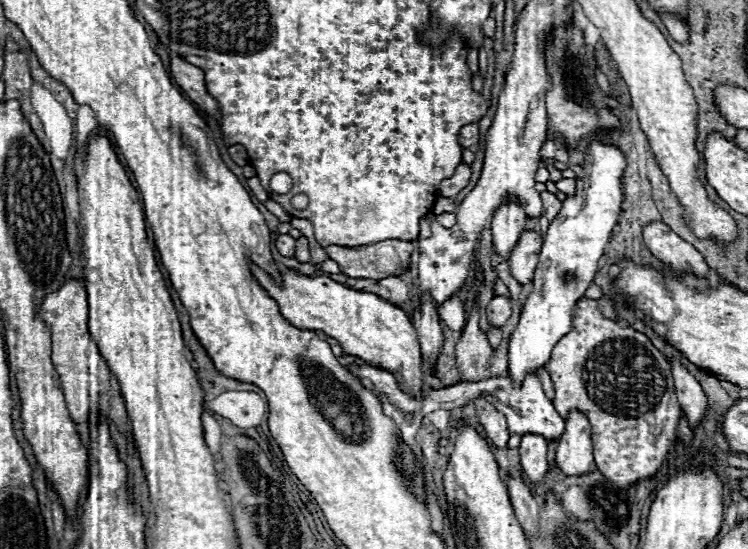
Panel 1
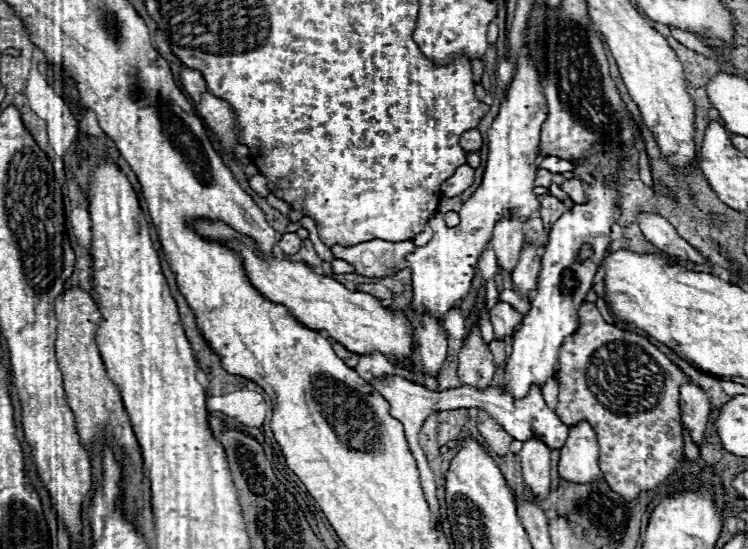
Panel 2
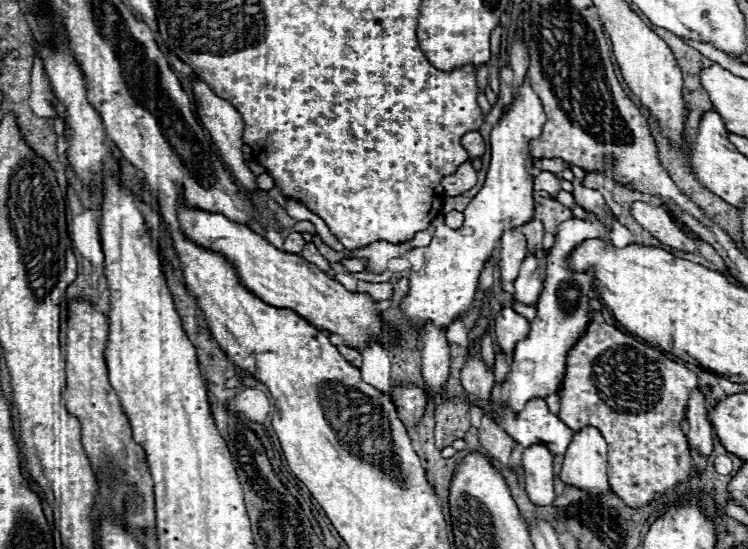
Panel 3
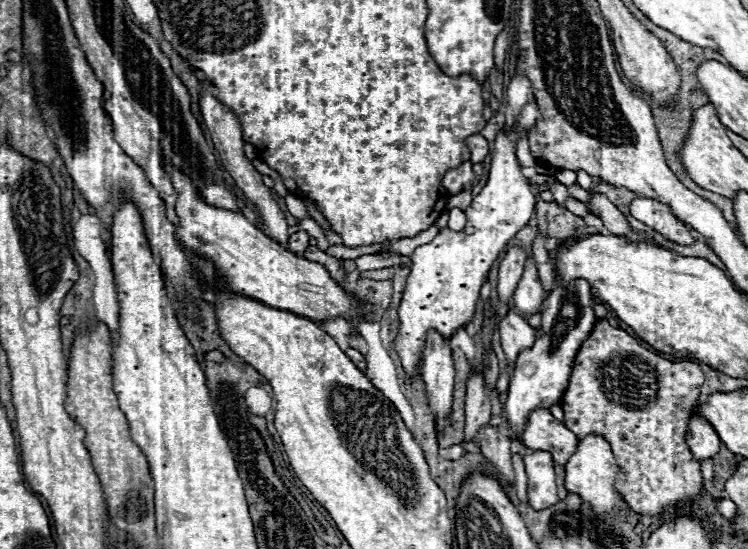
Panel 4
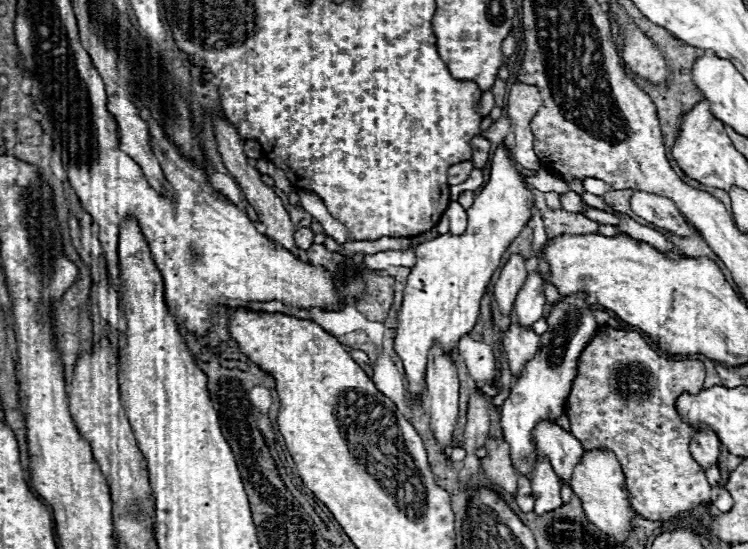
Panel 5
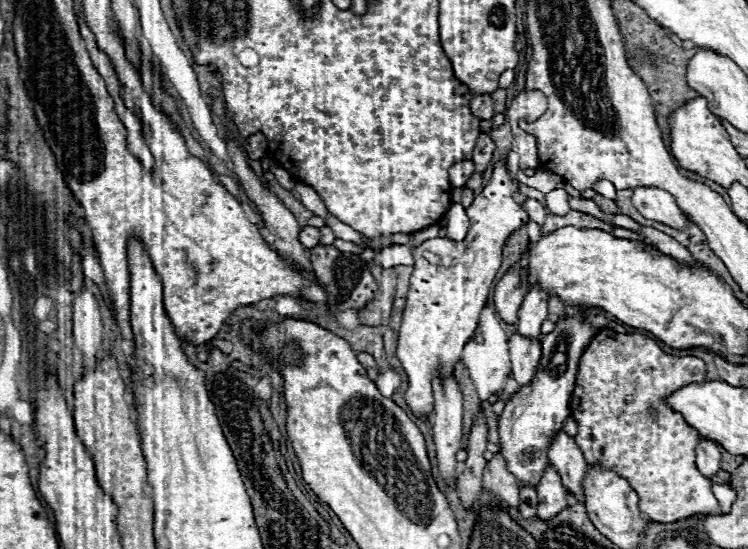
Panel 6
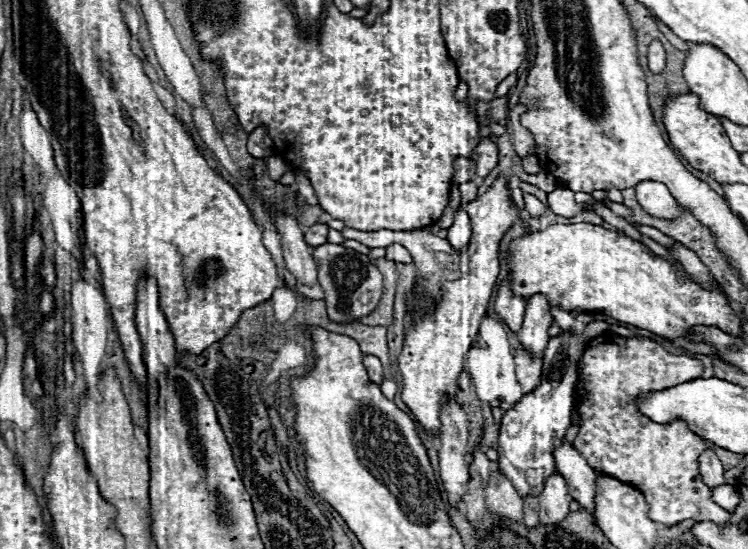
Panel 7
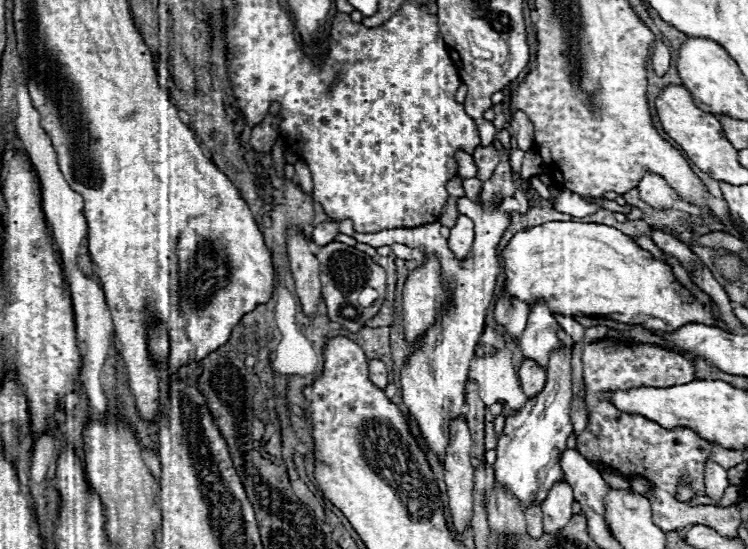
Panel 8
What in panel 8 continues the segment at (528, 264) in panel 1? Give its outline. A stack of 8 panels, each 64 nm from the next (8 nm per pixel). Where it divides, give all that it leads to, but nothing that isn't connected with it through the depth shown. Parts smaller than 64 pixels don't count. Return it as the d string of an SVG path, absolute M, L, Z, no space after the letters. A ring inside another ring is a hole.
M544 302L532 304L526 330L518 338L524 358L534 360L538 366L546 368L552 350L562 346L558 340L558 328L560 326L554 314L546 308Z

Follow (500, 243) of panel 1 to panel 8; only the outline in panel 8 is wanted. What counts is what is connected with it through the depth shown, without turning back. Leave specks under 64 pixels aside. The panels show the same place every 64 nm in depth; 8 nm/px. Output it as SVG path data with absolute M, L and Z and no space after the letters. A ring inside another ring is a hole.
M502 294L502 298L494 306L494 320L508 334L510 340L520 338L520 334L526 328L528 314L530 314L528 304L512 300L508 294Z

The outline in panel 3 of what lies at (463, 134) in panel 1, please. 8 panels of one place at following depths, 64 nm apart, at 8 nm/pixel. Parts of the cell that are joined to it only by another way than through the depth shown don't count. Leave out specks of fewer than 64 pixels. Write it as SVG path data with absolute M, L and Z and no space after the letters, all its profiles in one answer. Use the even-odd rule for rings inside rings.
M468 132L468 134L462 138L462 146L468 150L470 160L480 158L480 156L484 154L484 150L486 150L486 144L484 144L484 140L482 140L482 136L480 136L478 132Z

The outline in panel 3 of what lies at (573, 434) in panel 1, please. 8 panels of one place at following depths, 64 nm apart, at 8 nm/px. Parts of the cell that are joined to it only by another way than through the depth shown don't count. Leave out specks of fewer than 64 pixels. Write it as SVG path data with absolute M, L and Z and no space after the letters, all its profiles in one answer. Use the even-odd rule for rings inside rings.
M588 426L574 434L562 462L560 480L566 486L588 490L596 498L610 492L608 446L596 428Z

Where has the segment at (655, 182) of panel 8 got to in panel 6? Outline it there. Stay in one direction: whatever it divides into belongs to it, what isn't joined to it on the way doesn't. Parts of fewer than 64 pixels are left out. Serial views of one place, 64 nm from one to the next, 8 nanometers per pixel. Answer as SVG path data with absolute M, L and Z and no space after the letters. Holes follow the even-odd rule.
M638 186L634 188L632 204L638 208L638 212L644 218L662 222L678 230L684 228L686 224L686 214L678 208L676 200L666 190L660 190L654 186Z

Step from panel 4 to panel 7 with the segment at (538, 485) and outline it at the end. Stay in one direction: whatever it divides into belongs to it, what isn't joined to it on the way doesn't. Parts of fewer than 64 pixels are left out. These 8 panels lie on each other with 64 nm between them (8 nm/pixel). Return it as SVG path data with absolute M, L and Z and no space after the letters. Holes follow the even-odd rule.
M560 474L550 476L540 496L540 522L544 526L556 526L556 522L562 522L570 512L570 500L572 496L568 494L564 478Z

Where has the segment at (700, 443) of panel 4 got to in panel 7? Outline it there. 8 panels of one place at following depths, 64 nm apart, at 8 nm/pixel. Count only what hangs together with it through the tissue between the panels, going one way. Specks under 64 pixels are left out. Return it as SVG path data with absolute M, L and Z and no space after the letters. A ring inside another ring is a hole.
M706 450L700 456L700 472L702 472L704 484L710 490L714 490L716 486L722 486L724 484L724 468L722 468L720 460L716 458L716 454L712 450Z

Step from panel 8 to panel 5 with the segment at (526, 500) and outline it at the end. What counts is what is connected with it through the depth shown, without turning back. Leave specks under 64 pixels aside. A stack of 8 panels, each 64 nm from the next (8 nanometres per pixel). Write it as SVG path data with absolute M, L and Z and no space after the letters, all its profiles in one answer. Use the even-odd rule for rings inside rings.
M572 294L562 298L558 304L552 306L552 312L546 320L548 330L540 336L540 348L536 356L526 364L524 374L512 382L510 396L506 398L500 412L500 426L504 432L504 440L510 446L512 466L518 474L526 478L532 478L532 466L536 464L536 458L542 458L534 444L532 432L540 422L554 424L564 414L566 398L576 378L578 358L598 330L598 324L584 294Z

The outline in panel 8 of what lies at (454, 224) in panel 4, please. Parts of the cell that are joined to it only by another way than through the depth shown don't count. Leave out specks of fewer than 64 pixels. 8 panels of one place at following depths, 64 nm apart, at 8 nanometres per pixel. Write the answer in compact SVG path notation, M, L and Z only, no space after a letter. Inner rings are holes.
M462 214L456 220L456 226L450 228L448 246L458 260L464 260L470 254L472 242L474 242L474 222Z

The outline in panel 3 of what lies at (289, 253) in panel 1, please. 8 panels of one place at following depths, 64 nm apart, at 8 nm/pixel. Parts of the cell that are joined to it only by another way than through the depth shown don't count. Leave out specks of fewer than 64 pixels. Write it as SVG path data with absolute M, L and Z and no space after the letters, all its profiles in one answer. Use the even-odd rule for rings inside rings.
M292 232L290 236L286 236L284 240L284 250L290 254L300 254L300 250L304 250L304 238L300 232Z

